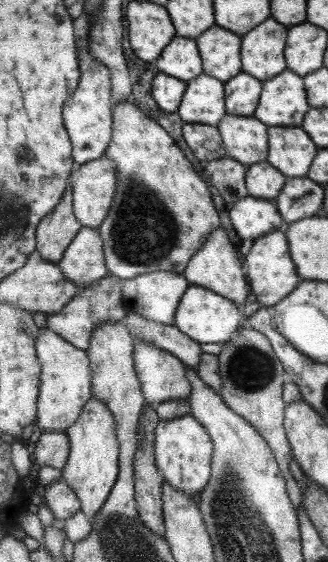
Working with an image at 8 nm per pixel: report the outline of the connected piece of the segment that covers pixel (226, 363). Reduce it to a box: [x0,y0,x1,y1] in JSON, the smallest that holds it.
[217,329,303,510]

